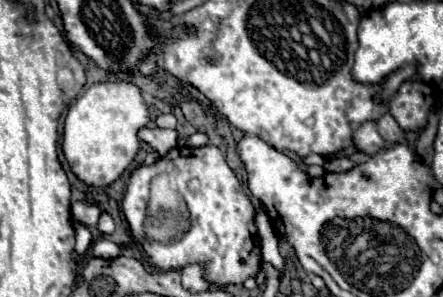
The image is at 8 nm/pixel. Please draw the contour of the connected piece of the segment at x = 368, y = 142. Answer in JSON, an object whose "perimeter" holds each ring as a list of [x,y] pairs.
{"perimeter":[[[366,121],[362,123],[354,133],[352,133],[354,147],[364,153],[364,155],[374,155],[384,147],[384,139],[376,131],[376,121]]]}

